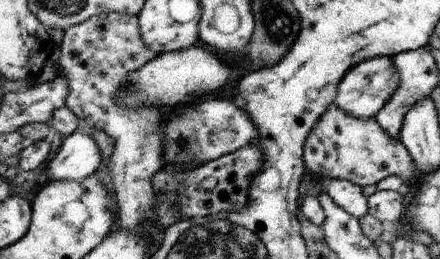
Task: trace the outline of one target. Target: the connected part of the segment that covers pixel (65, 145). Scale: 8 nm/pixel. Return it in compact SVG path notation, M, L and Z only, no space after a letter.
M75 131L67 136L60 146L56 157L49 162L47 181L83 181L85 177L96 173L102 163L99 145L86 133Z

